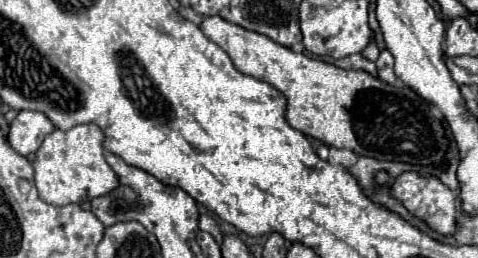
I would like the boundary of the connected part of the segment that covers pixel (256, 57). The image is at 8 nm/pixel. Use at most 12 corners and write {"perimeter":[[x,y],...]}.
{"perimeter":[[204,18],[306,136],[448,168],[444,118],[412,88]]}

